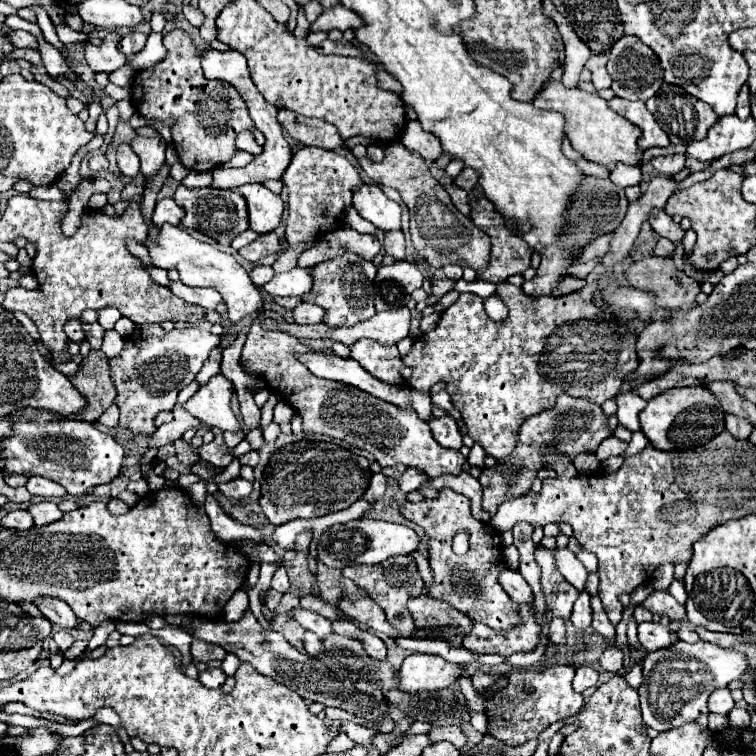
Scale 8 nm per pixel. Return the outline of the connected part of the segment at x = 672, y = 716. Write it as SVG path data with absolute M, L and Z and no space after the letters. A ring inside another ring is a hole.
M676 642L664 650L646 654L644 680L638 688L642 716L648 728L666 732L672 726L682 726L684 722L696 720L702 712L708 712L706 700L716 688L728 686L728 682L738 680L740 674L748 668L748 660L742 652L726 650L710 642Z

